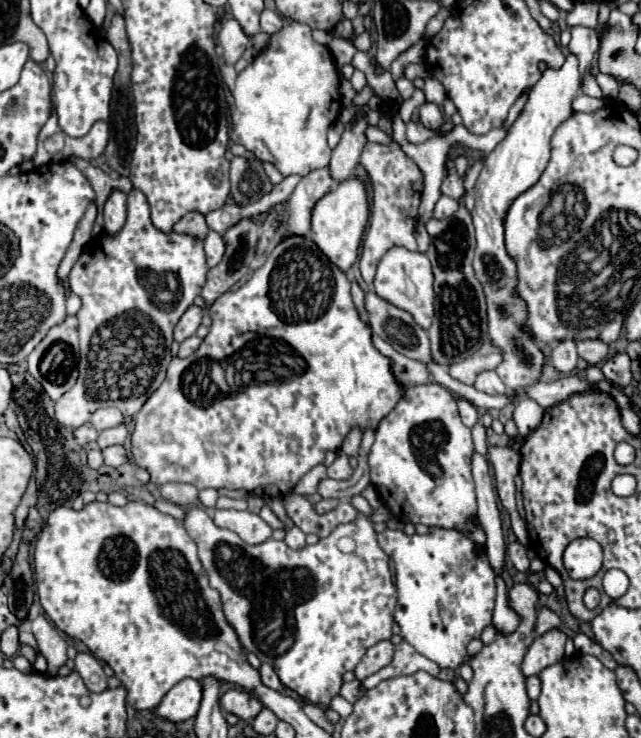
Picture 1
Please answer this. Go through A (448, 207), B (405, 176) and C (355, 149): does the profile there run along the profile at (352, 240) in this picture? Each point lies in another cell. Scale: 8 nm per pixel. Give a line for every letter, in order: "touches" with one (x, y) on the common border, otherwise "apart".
A: apart
B: touches (366, 226)
C: touches (345, 179)

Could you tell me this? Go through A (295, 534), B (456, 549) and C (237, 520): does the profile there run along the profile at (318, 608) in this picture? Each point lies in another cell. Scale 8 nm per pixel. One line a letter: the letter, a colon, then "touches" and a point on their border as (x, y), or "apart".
A: touches (293, 548)
B: touches (392, 574)
C: touches (236, 533)

